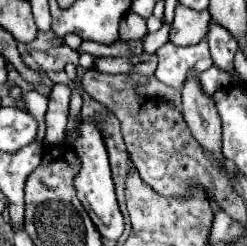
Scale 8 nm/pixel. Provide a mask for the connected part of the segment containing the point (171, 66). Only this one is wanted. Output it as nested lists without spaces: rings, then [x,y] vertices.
[[[207,40],[189,48],[180,48],[171,41],[165,43],[157,52],[158,66],[156,69],[156,79],[180,89],[180,85],[186,81],[188,71],[198,71],[202,73],[213,65]]]

